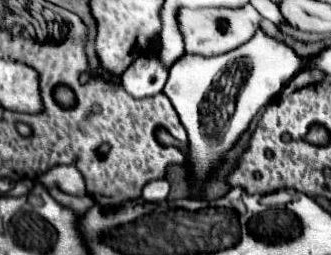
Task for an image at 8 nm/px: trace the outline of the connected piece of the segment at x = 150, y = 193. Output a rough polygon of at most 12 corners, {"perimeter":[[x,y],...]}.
{"perimeter":[[162,180],[146,184],[146,202],[162,200]]}

